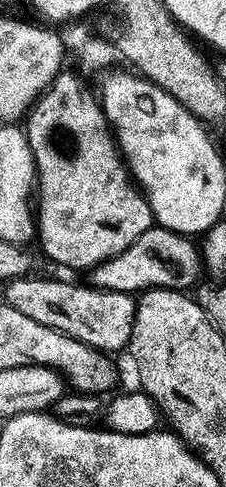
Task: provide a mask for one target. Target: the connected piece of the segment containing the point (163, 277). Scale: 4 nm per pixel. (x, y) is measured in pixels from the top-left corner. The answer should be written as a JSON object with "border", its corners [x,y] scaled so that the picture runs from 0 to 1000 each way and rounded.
{"border":[[[681,468],[655,472],[562,517],[473,534],[451,546],[407,556],[407,585],[473,602],[553,602],[584,608],[619,606],[646,595],[792,595],[836,593],[889,571],[898,554],[898,522],[872,515],[850,487],[779,480],[752,472]]]}

